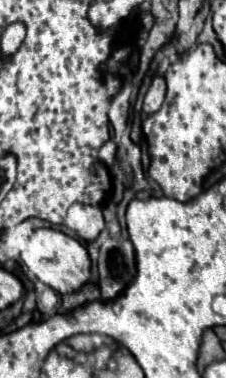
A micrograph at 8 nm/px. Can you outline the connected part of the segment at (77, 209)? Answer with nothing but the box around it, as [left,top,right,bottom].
[65,203,105,241]

